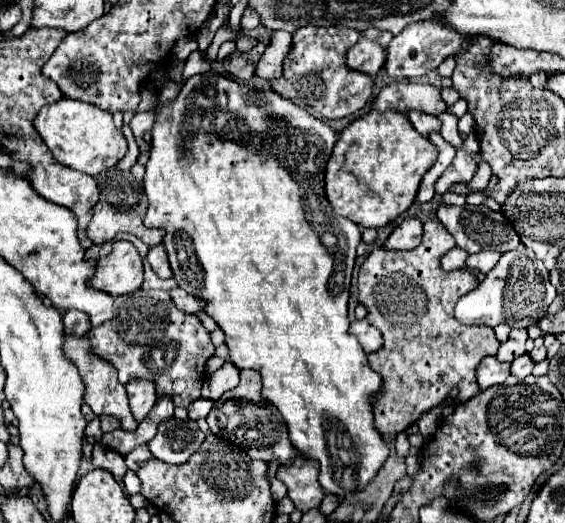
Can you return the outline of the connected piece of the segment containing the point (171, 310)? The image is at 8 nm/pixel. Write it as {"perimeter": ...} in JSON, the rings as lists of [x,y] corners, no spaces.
{"perimeter":[[[138,289],[116,297],[114,317],[108,325],[110,331],[104,345],[100,345],[100,339],[96,341],[92,331],[86,333],[86,339],[90,341],[90,353],[116,367],[122,385],[130,379],[150,377],[158,385],[158,395],[170,395],[174,405],[180,407],[188,407],[200,397],[200,387],[206,377],[206,361],[214,355],[210,331],[198,317],[182,313],[168,291]]]}

